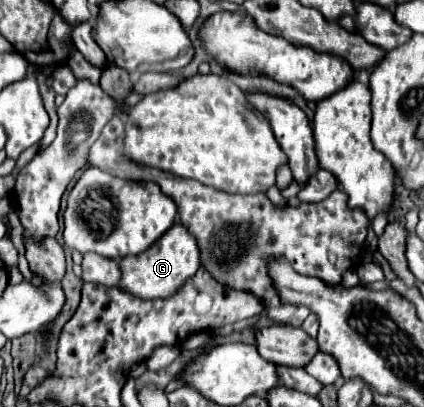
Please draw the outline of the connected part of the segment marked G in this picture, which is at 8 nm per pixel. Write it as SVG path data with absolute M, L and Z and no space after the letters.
M176 222L174 228L170 228L170 232L162 236L162 240L156 240L156 244L148 252L120 258L118 264L122 272L118 288L122 288L122 292L130 292L140 300L156 300L174 296L174 292L178 292L178 288L182 288L182 284L190 276L194 276L194 272L200 268L200 252L196 238L188 234L188 230L180 222Z

